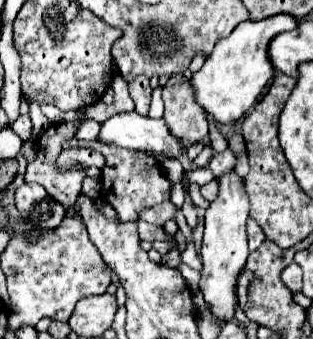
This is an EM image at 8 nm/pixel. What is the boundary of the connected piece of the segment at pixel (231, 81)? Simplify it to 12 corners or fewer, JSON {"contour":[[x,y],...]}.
{"contour":[[293,16],[245,20],[191,76],[217,124],[243,118],[275,74],[271,36]]}

